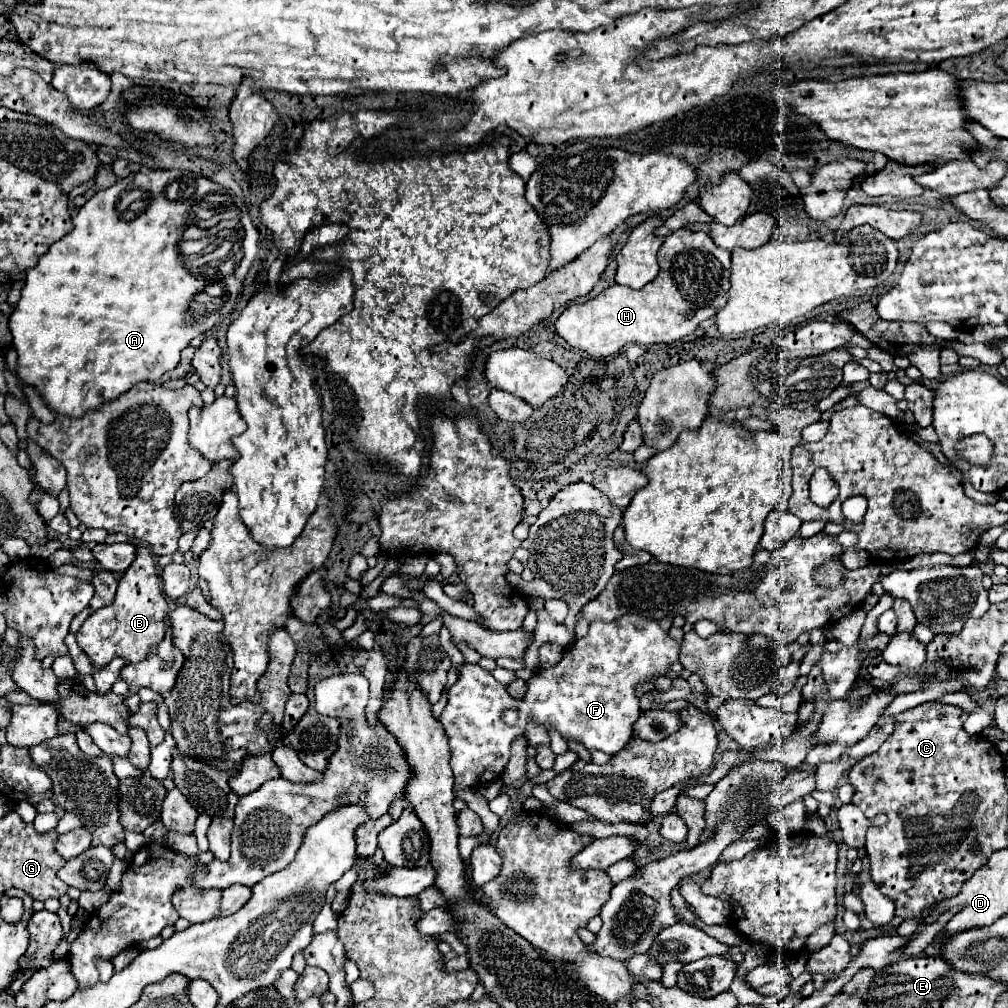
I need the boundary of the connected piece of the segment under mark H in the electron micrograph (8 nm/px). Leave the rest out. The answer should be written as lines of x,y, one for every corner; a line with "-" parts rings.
681,228
669,234
659,250
659,274
641,290
631,290
627,286
613,284
605,288
599,296
583,302
571,304
563,310
563,314
555,322
555,330
561,338
565,338
571,346
585,350
595,358
607,358
617,354
625,344
659,344
659,342
677,342
683,336
695,332
695,328
707,320
715,318
717,310
721,310
729,298
729,276
731,276
731,252
715,246
715,242
705,232
691,232
689,228

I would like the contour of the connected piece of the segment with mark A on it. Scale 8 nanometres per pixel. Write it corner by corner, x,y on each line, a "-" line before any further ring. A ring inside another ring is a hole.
177,170
137,172
117,180
107,190
99,190
73,216
73,230
53,242
37,266
27,270
21,300
9,318
9,330
19,356
19,378
35,386
51,410
67,416
83,416
85,410
99,408
103,400
117,398
137,382
157,382
179,364
181,350
195,336
213,328
237,304
241,284
259,252
259,232
251,222
247,204
205,176
197,178
195,194
189,200
167,200
165,188
177,176
-
127,190
143,190
149,194
149,206
133,220
121,220
117,210
119,198
-
189,218
225,218
239,222
237,238
233,236
233,246
229,246
227,254
221,256
221,252
217,254
213,250
207,256
207,270
199,270
199,274
187,266
179,253
179,240
-
209,284
221,284
227,290
205,290

